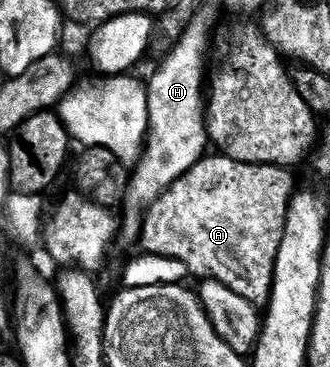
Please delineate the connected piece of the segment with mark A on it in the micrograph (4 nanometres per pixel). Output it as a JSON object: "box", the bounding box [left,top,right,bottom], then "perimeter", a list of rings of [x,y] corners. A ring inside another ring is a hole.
{"box":[167,157,297,296],"perimeter":[[[229,157],[229,167],[215,191],[215,199],[209,191],[209,199],[201,199],[201,207],[185,211],[181,217],[173,217],[173,223],[181,227],[181,253],[179,253],[179,229],[171,235],[171,243],[167,247],[175,247],[177,253],[171,253],[167,259],[183,261],[192,274],[199,277],[212,277],[213,282],[230,289],[239,296],[247,293],[247,289],[255,289],[255,293],[263,293],[263,289],[272,289],[275,278],[275,264],[278,251],[282,245],[283,233],[286,230],[287,211],[293,196],[297,192],[295,181],[291,178],[292,170],[282,165],[254,165],[241,163]]]}

